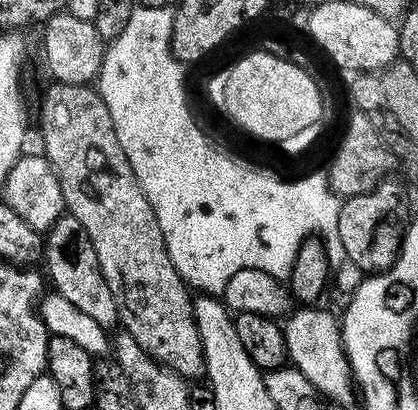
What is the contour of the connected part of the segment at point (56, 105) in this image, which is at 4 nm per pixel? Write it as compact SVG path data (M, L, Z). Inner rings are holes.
M57 81L49 86L40 103L40 137L44 140L42 153L54 167L58 183L62 183L67 216L78 219L78 223L86 227L90 243L94 243L98 267L102 267L102 275L106 275L106 283L114 295L116 315L123 332L134 335L144 351L160 365L173 369L178 376L199 378L204 371L204 356L202 339L192 314L193 296L189 286L178 275L174 263L170 263L162 227L158 227L158 215L154 215L154 207L150 207L150 199L146 199L130 167L130 159L126 159L126 151L122 151L122 143L118 143L114 119L110 119L106 103L91 84L71 85Z

